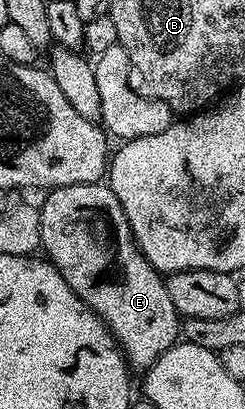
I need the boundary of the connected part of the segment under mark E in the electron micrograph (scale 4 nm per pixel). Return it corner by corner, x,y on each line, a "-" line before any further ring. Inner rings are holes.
108,184
58,185
46,193
49,194
46,195
45,202
39,205
41,249
44,256
59,270
63,280
77,294
77,298
104,321
120,345
121,352
125,354
126,362
134,370
148,370
163,353
178,344
181,331
182,318
175,303
171,303
171,295
167,295
165,277
153,268
153,264
138,249
127,223
127,215
-
97,249
101,252
101,258
93,257

